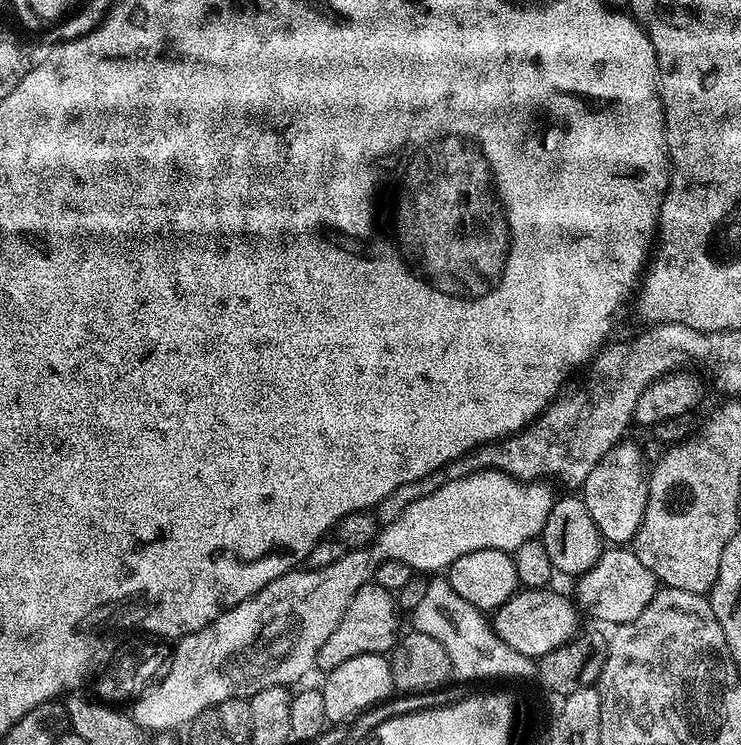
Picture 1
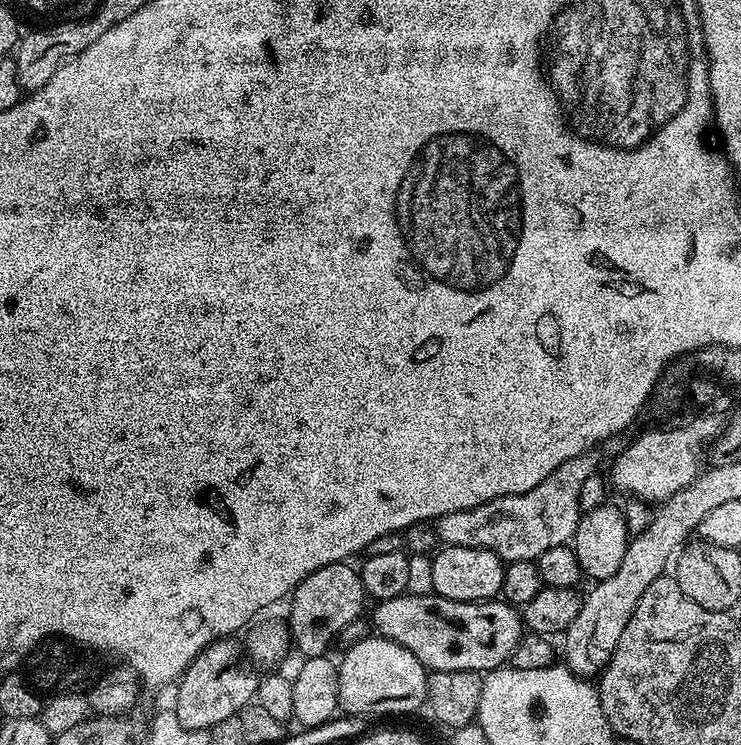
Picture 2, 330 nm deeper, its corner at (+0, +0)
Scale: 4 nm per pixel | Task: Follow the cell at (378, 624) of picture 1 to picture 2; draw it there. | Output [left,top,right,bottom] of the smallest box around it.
[286,562,366,657]

